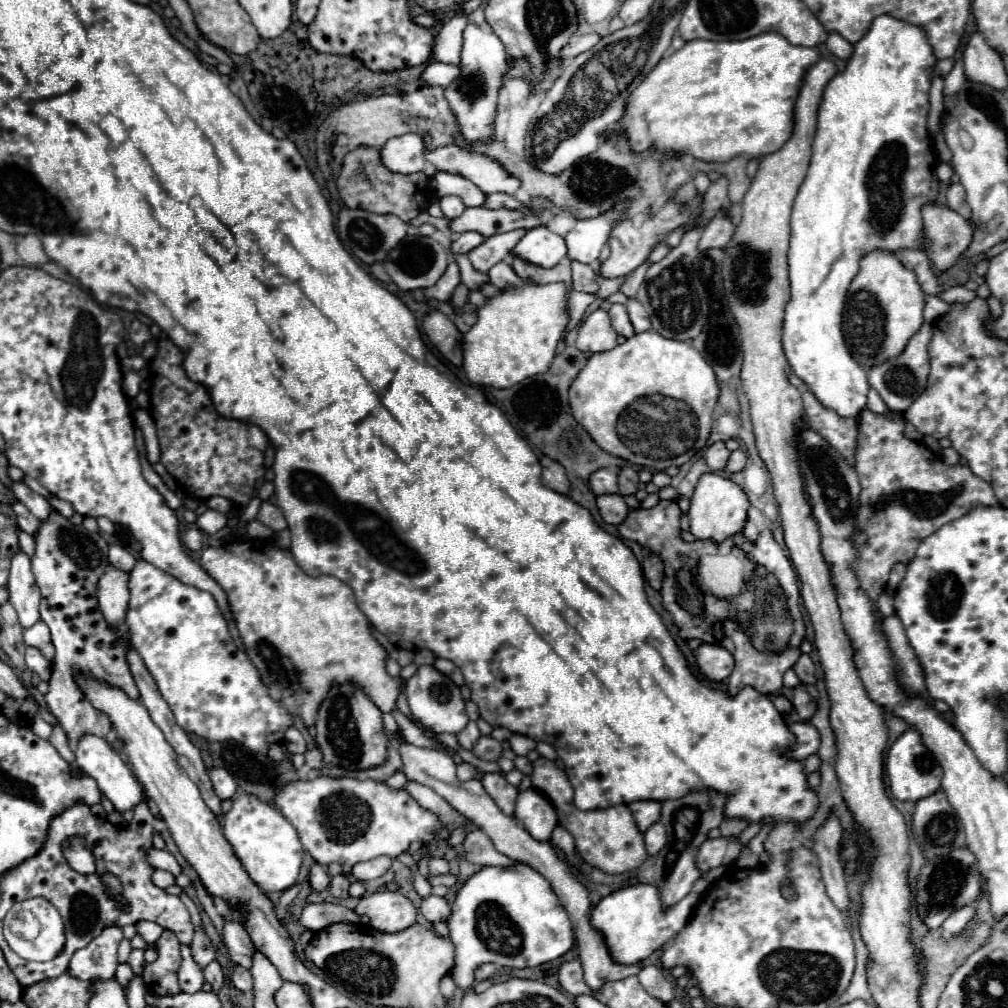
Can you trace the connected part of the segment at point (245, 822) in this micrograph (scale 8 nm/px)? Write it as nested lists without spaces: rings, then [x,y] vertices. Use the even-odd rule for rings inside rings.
[[[241,795],[233,801],[231,811],[223,821],[223,835],[231,843],[233,853],[263,893],[281,893],[297,883],[299,869],[303,865],[303,847],[293,825],[269,803],[255,795]]]

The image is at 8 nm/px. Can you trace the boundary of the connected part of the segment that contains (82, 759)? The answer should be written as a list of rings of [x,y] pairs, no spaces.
[[[83,735],[83,739],[79,741],[79,747],[75,751],[77,755],[77,765],[97,781],[99,789],[103,791],[103,795],[115,805],[117,811],[127,811],[133,809],[137,803],[141,803],[143,799],[143,789],[139,785],[139,781],[133,777],[131,769],[125,765],[125,761],[121,759],[121,755],[103,739],[97,735]]]

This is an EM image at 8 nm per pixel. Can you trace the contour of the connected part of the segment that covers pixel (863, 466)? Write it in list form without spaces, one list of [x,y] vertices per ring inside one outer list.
[[[865,409],[859,415],[857,425],[857,451],[855,451],[855,471],[861,481],[861,505],[857,513],[855,533],[851,539],[855,541],[855,547],[859,549],[859,561],[853,565],[855,573],[859,575],[863,589],[877,599],[877,595],[883,591],[889,579],[889,571],[893,563],[909,563],[915,557],[917,545],[935,533],[941,525],[955,521],[963,517],[973,507],[995,507],[999,505],[991,485],[987,481],[981,481],[977,475],[971,473],[965,465],[945,465],[939,457],[935,457],[923,443],[911,441],[903,435],[905,421],[899,419],[887,419],[881,415],[875,415],[873,411]]]

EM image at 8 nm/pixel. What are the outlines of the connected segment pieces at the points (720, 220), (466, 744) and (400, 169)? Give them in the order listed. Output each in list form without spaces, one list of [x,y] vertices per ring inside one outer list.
[[[721,211],[713,217],[713,221],[703,229],[701,241],[699,241],[699,251],[707,249],[725,249],[729,245],[729,237],[733,235],[733,221]]]
[[[469,721],[469,725],[457,735],[457,745],[461,747],[461,749],[473,749],[473,745],[477,743],[477,739],[481,737],[481,733],[479,733],[479,729],[477,729],[477,725],[473,723],[473,721]]]
[[[415,133],[393,137],[381,147],[381,161],[393,173],[419,173],[425,169],[423,139]]]

